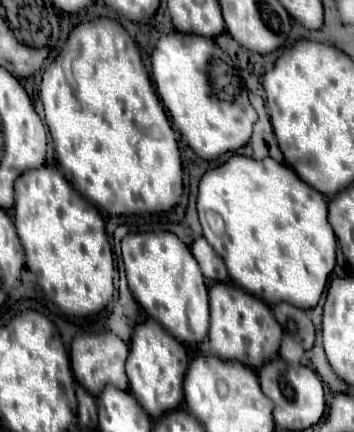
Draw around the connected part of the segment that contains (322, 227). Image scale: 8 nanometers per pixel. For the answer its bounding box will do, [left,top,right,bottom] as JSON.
[197,156,337,310]

